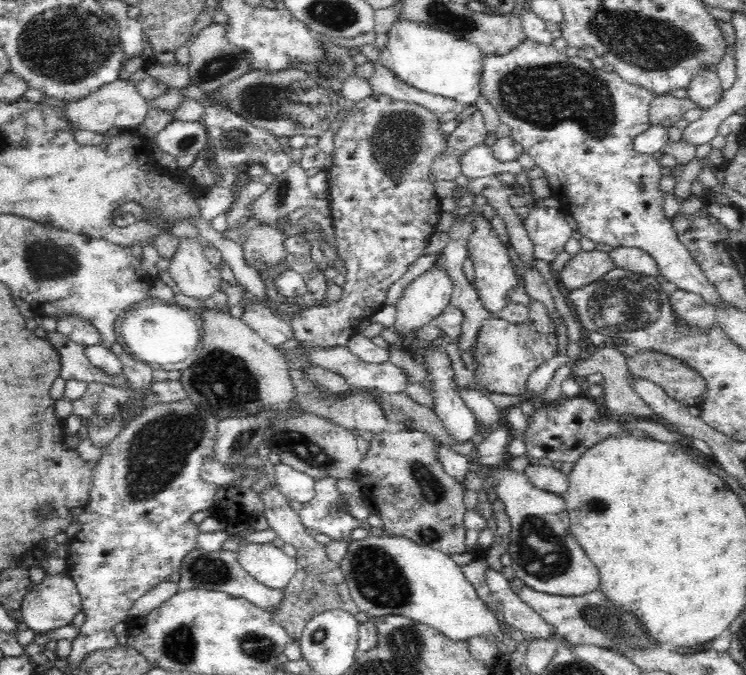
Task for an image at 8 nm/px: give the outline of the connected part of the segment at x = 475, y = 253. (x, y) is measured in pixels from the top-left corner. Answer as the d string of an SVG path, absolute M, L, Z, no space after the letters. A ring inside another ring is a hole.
M476 213L473 216L473 222L473 231L467 244L471 262L475 269L475 279L472 283L478 290L478 298L482 301L484 308L490 313L498 312L510 302L506 299L506 296L508 296L508 290L516 286L518 278L514 273L514 266L510 263L510 257L508 257L507 245L500 241L498 234L492 228L490 219L485 215Z

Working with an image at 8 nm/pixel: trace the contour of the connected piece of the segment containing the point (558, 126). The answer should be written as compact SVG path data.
M528 38L516 46L512 55L484 54L479 87L482 96L498 112L501 123L510 126L510 136L544 171L552 189L551 196L560 201L562 212L575 218L582 236L595 244L609 244L613 248L642 249L658 263L660 274L678 288L694 291L714 308L726 303L679 241L672 220L664 215L664 197L658 185L662 178L659 162L652 155L638 154L633 150L633 138L653 125L649 104L656 94L629 84L616 71L606 72L578 55L568 56L552 44L540 44Z

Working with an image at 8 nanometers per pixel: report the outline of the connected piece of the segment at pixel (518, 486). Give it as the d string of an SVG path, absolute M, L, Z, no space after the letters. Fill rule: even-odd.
M501 465L496 470L489 470L487 467L486 469L486 472L480 474L468 470L462 486L465 490L476 491L478 495L481 492L488 493L488 490L494 489L500 500L505 502L507 516L511 522L511 541L508 553L513 560L511 567L514 569L516 578L534 590L556 596L580 596L596 589L596 586L599 585L599 572L596 572L596 566L592 566L589 556L572 536L570 517L564 498L536 488L525 474L520 474L508 466Z

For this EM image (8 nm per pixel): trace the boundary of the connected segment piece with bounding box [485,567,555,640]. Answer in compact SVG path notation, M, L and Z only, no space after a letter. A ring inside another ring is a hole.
M488 567L485 578L491 590L491 600L500 604L502 618L508 625L533 639L554 638L554 627L512 591L508 579L500 571Z

